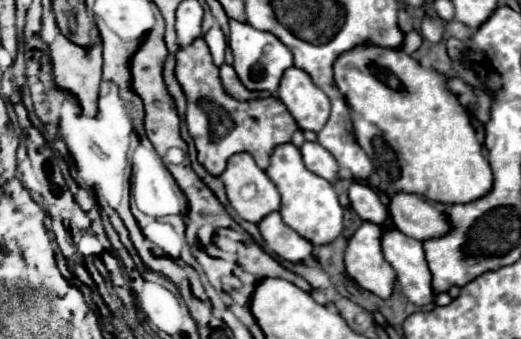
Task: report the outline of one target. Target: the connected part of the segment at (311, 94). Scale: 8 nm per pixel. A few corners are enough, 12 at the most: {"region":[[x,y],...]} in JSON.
{"region":[[290,67],[276,97],[302,131],[318,133],[330,99],[304,69]]}

